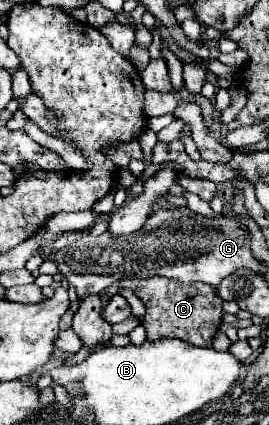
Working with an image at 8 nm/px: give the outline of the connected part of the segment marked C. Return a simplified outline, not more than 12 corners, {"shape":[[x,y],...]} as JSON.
{"shape":[[123,279],[147,307],[147,339],[211,347],[221,327],[213,285]]}

